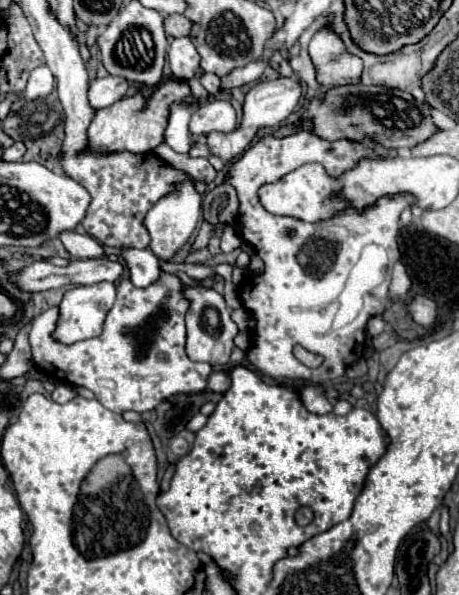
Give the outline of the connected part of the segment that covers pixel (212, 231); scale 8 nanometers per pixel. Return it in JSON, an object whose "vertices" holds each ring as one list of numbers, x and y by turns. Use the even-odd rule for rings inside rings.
{"vertices":[[203,222,201,224,201,230,195,238,195,244,193,244,193,250,199,250,199,248,205,248,207,242,213,238,213,236,221,236,225,230,225,224,219,222,219,224,209,224,209,222]]}

